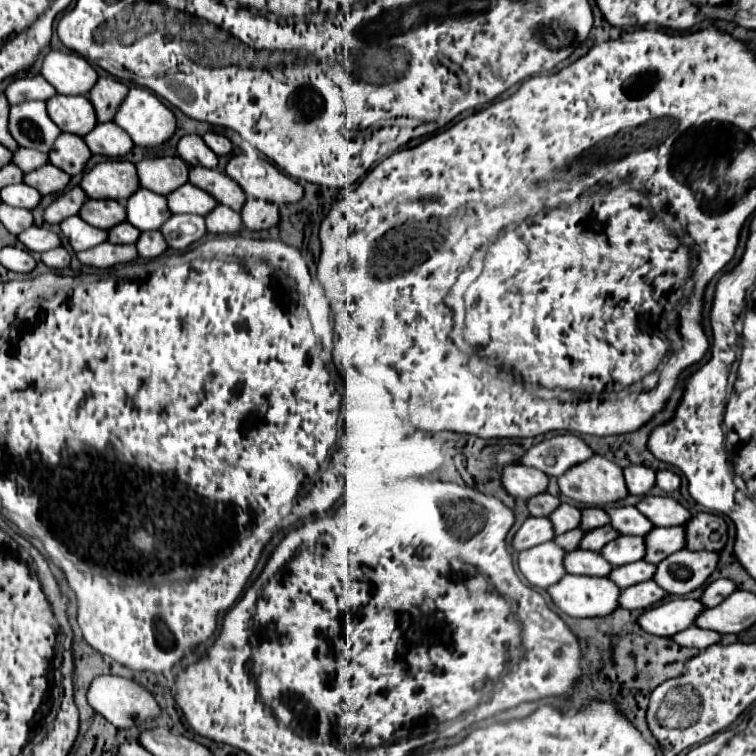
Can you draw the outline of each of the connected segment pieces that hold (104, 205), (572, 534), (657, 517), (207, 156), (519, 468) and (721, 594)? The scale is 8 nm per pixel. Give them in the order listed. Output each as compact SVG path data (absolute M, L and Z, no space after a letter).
M89 199L81 209L79 217L83 221L89 221L93 227L111 229L115 227L115 223L123 223L127 219L125 203L111 201L111 199L97 199L97 201Z
M573 529L573 531L567 531L563 535L557 535L555 537L555 543L559 543L565 551L575 551L583 539L583 529Z
M647 495L641 499L637 509L643 515L649 515L649 519L657 527L675 527L675 525L685 525L693 515L689 509L685 509L679 501L671 497L653 497Z
M185 135L185 139L181 139L177 145L177 153L191 167L201 165L201 167L215 169L219 163L217 155L205 145L205 141L199 135Z
M509 465L505 467L505 475L501 477L501 481L505 483L505 489L513 497L531 499L547 491L549 475L539 469L525 467L525 465Z
M717 579L717 581L713 581L711 585L705 587L701 601L703 601L707 607L717 607L717 605L719 605L723 599L727 599L733 591L737 591L737 585L735 585L731 579Z

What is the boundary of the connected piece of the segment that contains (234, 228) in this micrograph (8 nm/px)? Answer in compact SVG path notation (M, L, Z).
M225 205L215 207L207 217L207 231L213 235L233 235L239 233L243 229L243 221L241 215L237 211L231 211Z

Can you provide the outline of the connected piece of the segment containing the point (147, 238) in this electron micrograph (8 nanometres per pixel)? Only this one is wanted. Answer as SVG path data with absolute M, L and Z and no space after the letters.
M145 231L145 233L141 233L141 237L137 241L137 251L145 259L159 257L165 249L167 249L167 243L165 243L161 231Z

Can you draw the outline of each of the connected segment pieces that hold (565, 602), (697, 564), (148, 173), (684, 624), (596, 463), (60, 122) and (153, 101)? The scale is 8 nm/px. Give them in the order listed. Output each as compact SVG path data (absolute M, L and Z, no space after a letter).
M565 575L561 583L549 587L561 613L571 617L603 617L619 609L621 587L607 577Z
M681 549L657 565L655 581L673 595L687 595L705 585L717 569L719 553Z
M179 157L143 159L137 163L137 173L141 187L157 195L169 195L189 181L189 165L185 165Z
M681 597L673 601L659 603L641 613L641 627L653 635L673 637L679 631L685 631L695 625L697 617L705 611L705 605L693 597Z
M601 455L571 467L561 475L559 487L563 495L593 507L607 507L629 495L623 469Z
M55 95L47 101L47 111L53 123L63 133L73 133L85 137L97 125L97 117L93 115L93 105L87 97L65 97Z
M131 87L127 99L121 103L117 115L115 115L115 123L125 129L129 133L129 137L133 139L135 145L139 147L157 147L161 143L165 143L167 139L173 137L177 121L175 115L147 89L143 87Z

